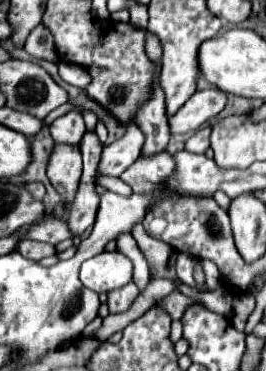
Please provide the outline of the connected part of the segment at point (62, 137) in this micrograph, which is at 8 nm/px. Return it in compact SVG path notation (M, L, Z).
M70 111L62 117L58 117L50 125L50 135L54 143L64 143L64 145L80 145L80 137L84 137L84 119L80 113Z

